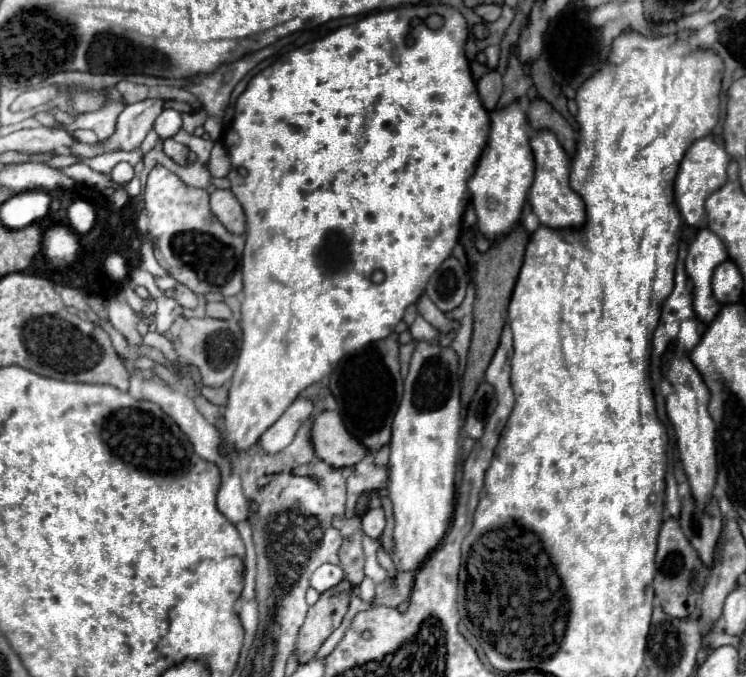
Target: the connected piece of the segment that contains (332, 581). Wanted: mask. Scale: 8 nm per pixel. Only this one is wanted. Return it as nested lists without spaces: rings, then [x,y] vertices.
[[[320,565],[312,577],[310,577],[310,587],[314,587],[318,593],[324,593],[332,587],[336,587],[344,579],[344,571],[338,565]]]

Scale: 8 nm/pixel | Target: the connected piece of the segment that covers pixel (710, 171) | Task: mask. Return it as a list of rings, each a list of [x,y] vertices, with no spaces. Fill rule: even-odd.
[[[718,135],[702,137],[702,139],[694,141],[690,145],[690,149],[686,151],[686,155],[684,155],[682,163],[680,163],[676,181],[674,181],[674,203],[676,203],[682,219],[688,225],[692,225],[696,229],[704,229],[708,225],[704,203],[706,203],[706,197],[710,193],[714,193],[714,189],[720,189],[726,183],[728,161],[730,161],[730,157],[728,157],[728,153],[724,149],[724,141]]]

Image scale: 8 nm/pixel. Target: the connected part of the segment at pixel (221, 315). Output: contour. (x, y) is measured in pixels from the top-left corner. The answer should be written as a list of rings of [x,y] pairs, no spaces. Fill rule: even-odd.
[[[208,303],[206,315],[214,317],[214,319],[232,319],[232,311],[228,309],[226,303]]]

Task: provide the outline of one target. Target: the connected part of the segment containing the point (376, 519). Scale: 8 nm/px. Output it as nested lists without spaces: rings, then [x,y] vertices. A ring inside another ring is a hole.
[[[376,507],[376,509],[368,509],[362,517],[362,527],[364,527],[364,533],[368,537],[380,537],[382,531],[384,531],[384,509],[382,507]]]

